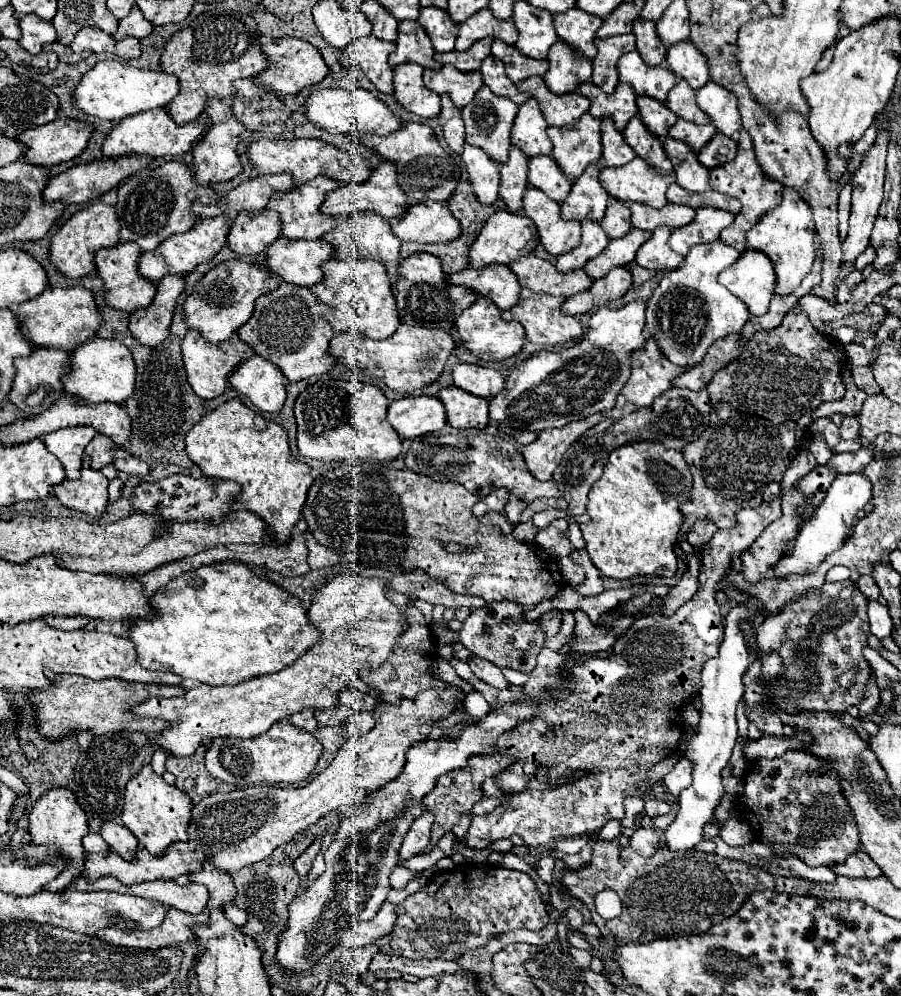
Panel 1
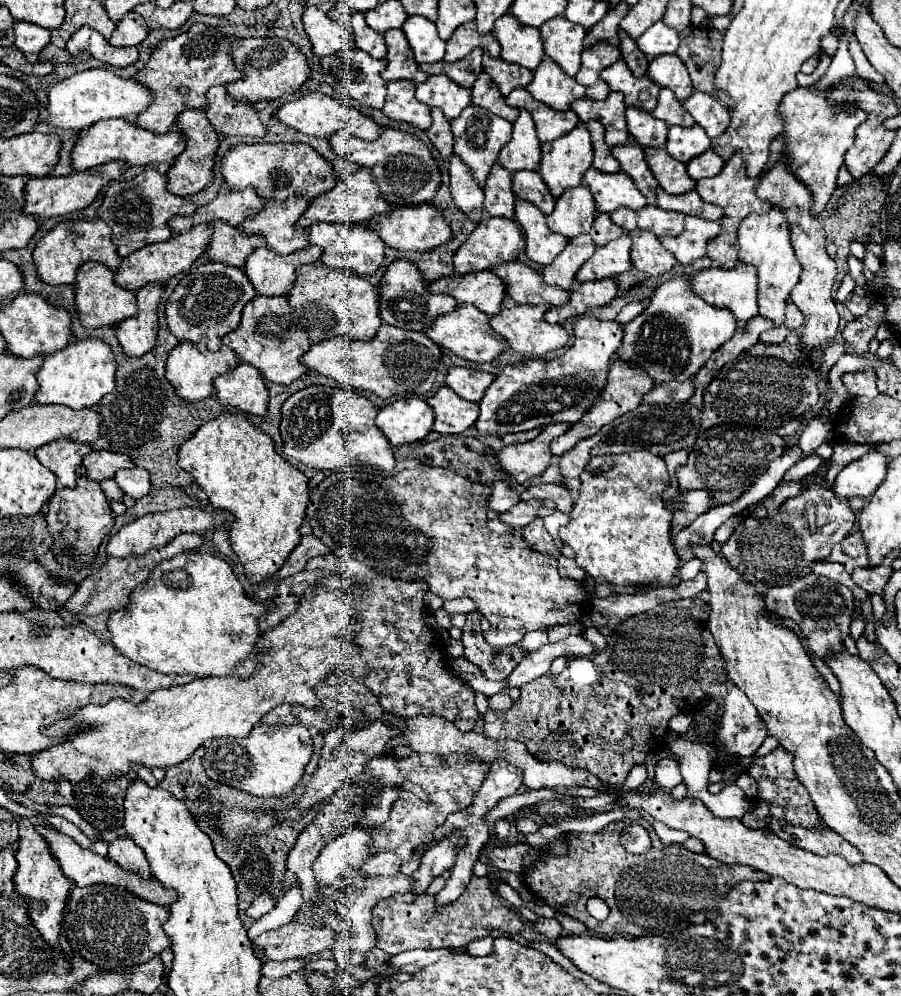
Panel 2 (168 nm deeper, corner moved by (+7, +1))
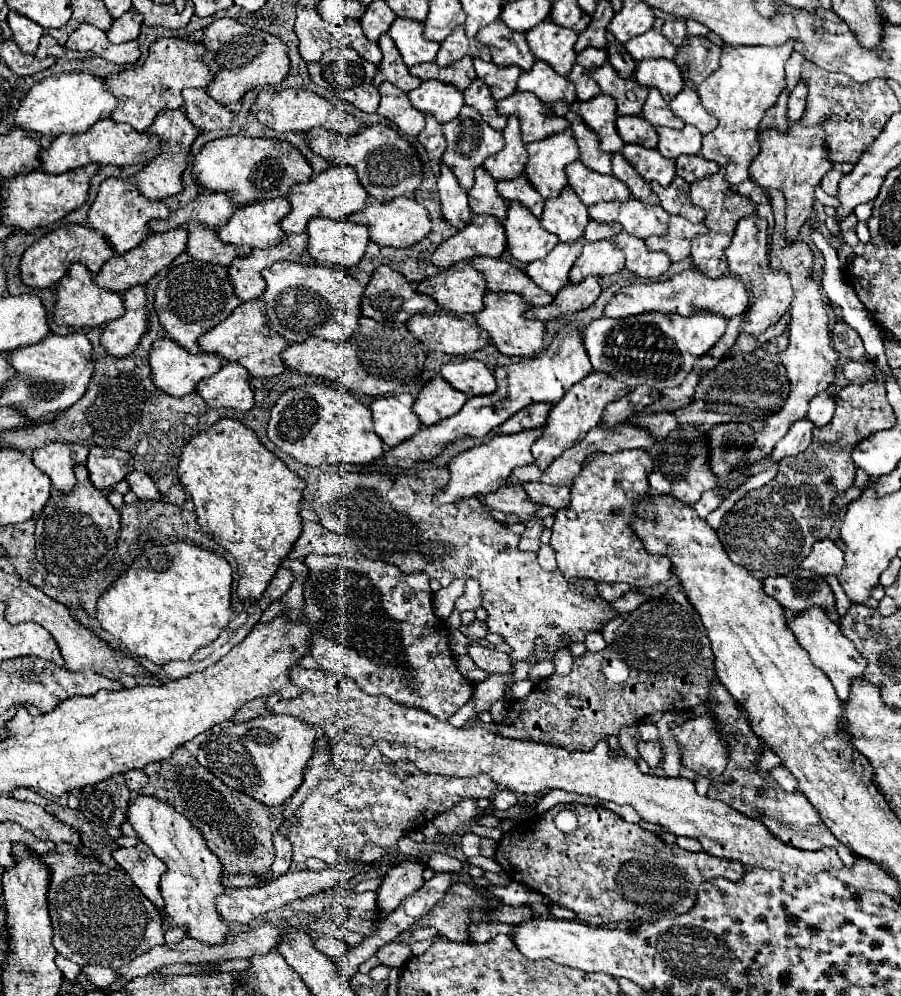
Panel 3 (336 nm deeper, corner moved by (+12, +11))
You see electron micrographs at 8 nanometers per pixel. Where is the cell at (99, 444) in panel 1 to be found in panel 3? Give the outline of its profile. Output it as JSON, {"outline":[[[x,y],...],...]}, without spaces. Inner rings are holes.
{"outline":[[[102,446],[90,448],[86,468],[90,472],[92,484],[98,490],[108,490],[110,486],[124,480],[124,476],[134,470],[132,456],[128,452],[116,448],[102,448]]]}

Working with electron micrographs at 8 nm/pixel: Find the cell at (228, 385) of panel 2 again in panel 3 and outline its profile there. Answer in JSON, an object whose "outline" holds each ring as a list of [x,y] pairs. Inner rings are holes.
{"outline":[[[226,362],[220,372],[204,378],[198,384],[198,394],[210,408],[234,408],[250,410],[254,406],[254,392],[250,390],[250,374],[238,362]]]}

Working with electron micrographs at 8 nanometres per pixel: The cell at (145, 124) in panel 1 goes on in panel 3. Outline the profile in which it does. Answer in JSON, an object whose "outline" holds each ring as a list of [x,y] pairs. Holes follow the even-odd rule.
{"outline":[[[102,118],[90,130],[82,134],[62,134],[54,138],[52,146],[40,154],[40,168],[50,174],[62,174],[74,168],[82,168],[90,162],[96,164],[116,164],[116,166],[130,166],[130,164],[142,164],[150,162],[160,154],[160,138],[158,134],[148,134],[148,132],[136,132],[128,124],[118,124],[112,122],[112,118]]]}

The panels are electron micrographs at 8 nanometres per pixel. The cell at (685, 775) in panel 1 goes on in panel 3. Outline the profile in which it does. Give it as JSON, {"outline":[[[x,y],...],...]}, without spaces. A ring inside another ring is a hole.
{"outline":[[[638,742],[638,752],[640,752],[640,758],[646,760],[646,764],[650,768],[656,768],[662,760],[662,746],[660,742]]]}

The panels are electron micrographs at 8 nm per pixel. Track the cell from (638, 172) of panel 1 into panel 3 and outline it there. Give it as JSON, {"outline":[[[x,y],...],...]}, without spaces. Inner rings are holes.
{"outline":[[[578,160],[570,166],[566,166],[566,176],[568,176],[568,186],[580,196],[580,200],[586,206],[592,206],[602,200],[624,202],[630,198],[630,190],[618,178],[614,178],[612,174],[608,174],[608,176],[598,174],[598,172],[582,166],[582,162],[578,162]]]}

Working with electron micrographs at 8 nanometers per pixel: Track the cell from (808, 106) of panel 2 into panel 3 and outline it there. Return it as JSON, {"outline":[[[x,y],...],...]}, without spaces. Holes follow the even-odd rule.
{"outline":[[[794,122],[788,126],[788,132],[778,132],[774,128],[760,132],[760,154],[750,164],[750,178],[766,188],[778,188],[784,192],[788,200],[786,210],[786,236],[798,238],[798,232],[806,218],[812,212],[814,202],[814,190],[820,184],[822,176],[832,168],[830,150],[824,142],[824,128],[804,128],[800,122]]]}

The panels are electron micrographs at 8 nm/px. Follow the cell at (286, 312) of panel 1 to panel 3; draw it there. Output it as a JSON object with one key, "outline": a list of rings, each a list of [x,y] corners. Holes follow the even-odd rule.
{"outline":[[[262,298],[242,302],[232,312],[232,316],[222,320],[218,326],[214,326],[210,332],[206,332],[204,338],[200,338],[202,350],[220,354],[228,362],[240,362],[250,372],[250,376],[256,376],[256,378],[272,378],[272,376],[282,374],[286,370],[286,366],[284,366],[280,354],[288,346],[288,342],[278,332],[274,332],[272,326],[268,324],[264,306],[266,306],[266,302]]]}

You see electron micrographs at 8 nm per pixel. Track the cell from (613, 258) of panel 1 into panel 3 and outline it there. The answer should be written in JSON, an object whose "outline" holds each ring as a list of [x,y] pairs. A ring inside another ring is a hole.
{"outline":[[[598,240],[584,246],[580,258],[570,270],[570,282],[582,282],[586,276],[614,274],[624,268],[624,254],[614,240]]]}

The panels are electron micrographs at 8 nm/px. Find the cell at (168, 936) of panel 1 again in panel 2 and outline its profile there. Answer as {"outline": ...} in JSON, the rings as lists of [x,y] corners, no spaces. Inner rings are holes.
{"outline":[[[93,884],[87,888],[71,888],[63,928],[71,948],[83,960],[101,970],[113,970],[125,964],[143,964],[169,948],[169,938],[163,932],[167,918],[169,910],[165,906],[141,900],[133,892],[113,884]]]}

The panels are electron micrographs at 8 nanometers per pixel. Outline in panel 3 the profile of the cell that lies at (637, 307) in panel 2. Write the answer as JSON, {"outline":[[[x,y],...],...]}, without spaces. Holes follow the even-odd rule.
{"outline":[[[688,268],[676,276],[672,276],[670,280],[664,282],[652,282],[652,284],[630,284],[624,286],[608,304],[606,304],[606,316],[610,318],[624,318],[624,316],[632,316],[632,314],[644,314],[650,310],[658,310],[664,314],[676,312],[676,314],[690,314],[692,308],[702,308],[702,310],[710,310],[716,314],[722,314],[724,318],[734,318],[746,312],[750,300],[748,300],[748,292],[746,286],[742,284],[740,278],[732,276],[732,274],[724,274],[720,278],[708,278],[704,272],[696,270],[696,268]]]}

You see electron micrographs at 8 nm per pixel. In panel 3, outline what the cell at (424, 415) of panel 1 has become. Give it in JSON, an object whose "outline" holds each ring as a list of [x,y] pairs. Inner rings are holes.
{"outline":[[[412,394],[376,398],[372,402],[370,410],[374,420],[374,432],[378,432],[384,444],[396,446],[420,430],[422,422],[412,410],[414,402],[416,398]]]}

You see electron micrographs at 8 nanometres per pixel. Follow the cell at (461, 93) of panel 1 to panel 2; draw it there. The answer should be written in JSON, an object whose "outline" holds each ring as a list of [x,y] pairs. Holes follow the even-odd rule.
{"outline":[[[437,74],[429,76],[423,84],[417,84],[415,98],[427,104],[429,108],[441,108],[447,120],[455,120],[461,114],[461,110],[471,104],[471,90],[461,88],[445,74]]]}

